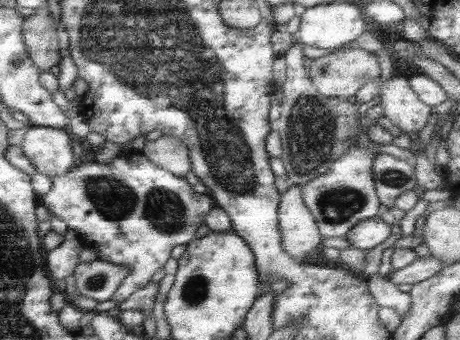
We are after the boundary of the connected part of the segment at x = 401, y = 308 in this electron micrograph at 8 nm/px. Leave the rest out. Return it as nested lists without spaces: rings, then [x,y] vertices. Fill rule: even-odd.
[[[379,272],[365,277],[365,281],[367,281],[369,293],[380,306],[391,307],[401,318],[404,316],[411,305],[409,293],[400,291],[397,286],[388,281],[387,277],[381,277]]]

